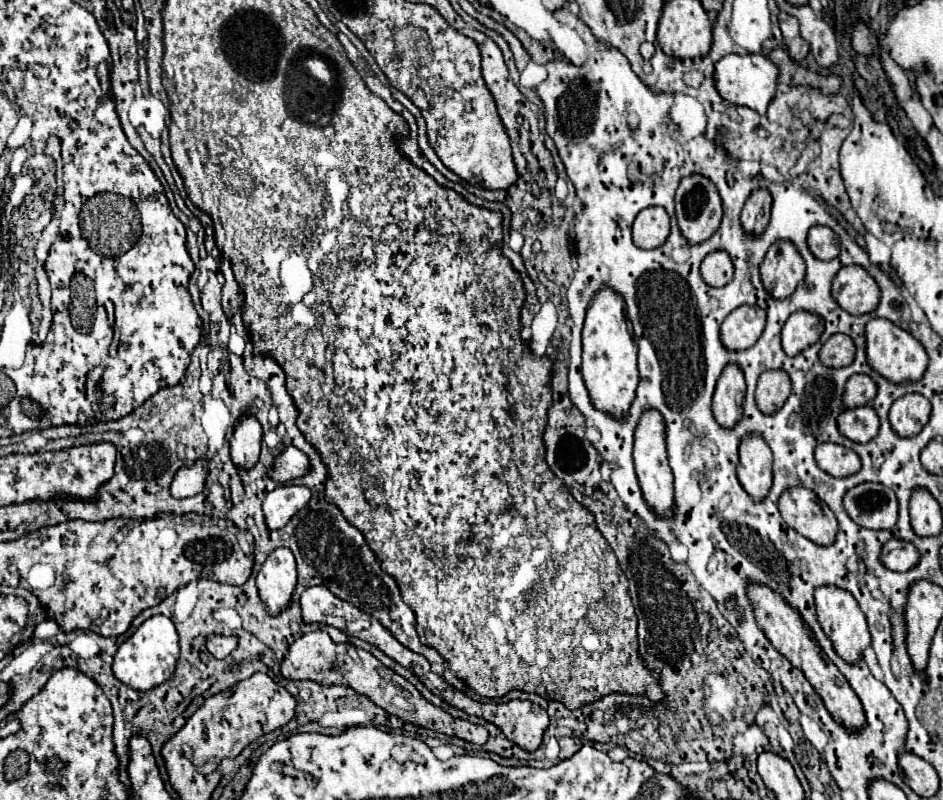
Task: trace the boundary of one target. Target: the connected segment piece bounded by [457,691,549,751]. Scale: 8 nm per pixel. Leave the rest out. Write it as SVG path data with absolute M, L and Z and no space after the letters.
M457 691L457 709L463 709L467 715L475 715L475 717L483 717L485 721L497 725L505 737L509 741L513 741L515 745L519 745L523 751L535 751L539 749L541 741L543 741L543 733L549 727L549 715L543 707L533 705L531 701L507 701L507 703L479 703L473 701L471 697L467 697L465 693Z

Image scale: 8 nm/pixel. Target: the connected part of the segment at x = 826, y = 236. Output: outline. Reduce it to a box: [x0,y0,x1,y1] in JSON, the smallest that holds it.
[807,227,839,261]

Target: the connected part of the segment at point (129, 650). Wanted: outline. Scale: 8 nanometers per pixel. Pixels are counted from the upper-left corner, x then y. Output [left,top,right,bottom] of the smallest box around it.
[113,615,179,691]

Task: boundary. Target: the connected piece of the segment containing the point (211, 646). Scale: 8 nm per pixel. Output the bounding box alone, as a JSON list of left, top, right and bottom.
[207,635,239,659]

